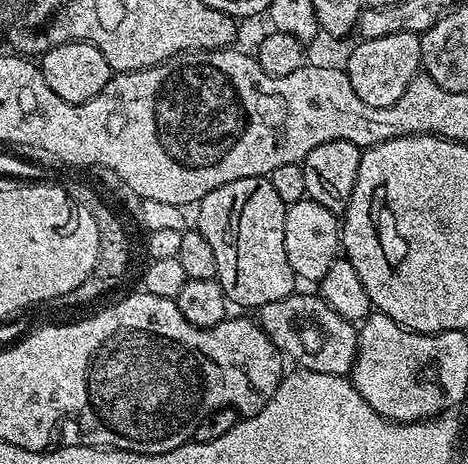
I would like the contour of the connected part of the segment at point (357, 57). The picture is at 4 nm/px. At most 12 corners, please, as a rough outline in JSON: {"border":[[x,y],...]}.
{"border":[[420,35],[360,40],[350,88],[386,108],[421,73]]}

